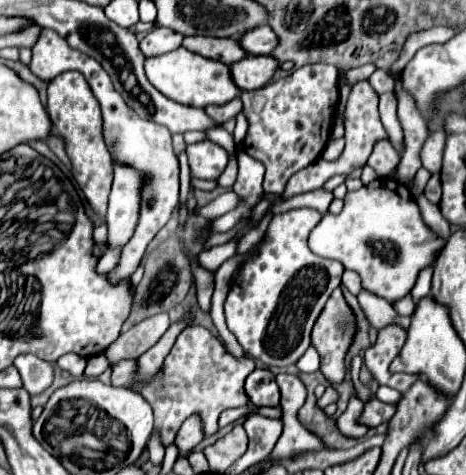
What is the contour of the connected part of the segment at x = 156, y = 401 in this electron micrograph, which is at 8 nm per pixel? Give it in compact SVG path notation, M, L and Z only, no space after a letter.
M189 326L185 328L177 342L173 344L171 352L165 356L161 370L149 380L137 380L137 360L119 360L113 364L111 384L119 388L133 390L141 394L153 408L155 428L153 432L159 434L161 430L161 444L167 448L173 440L181 424L191 416L199 414L203 422L203 434L213 436L219 426L219 414L227 408L245 406L249 400L243 390L243 382L249 372L255 370L255 362L249 356L235 358L221 340L217 340L207 328L203 326Z

